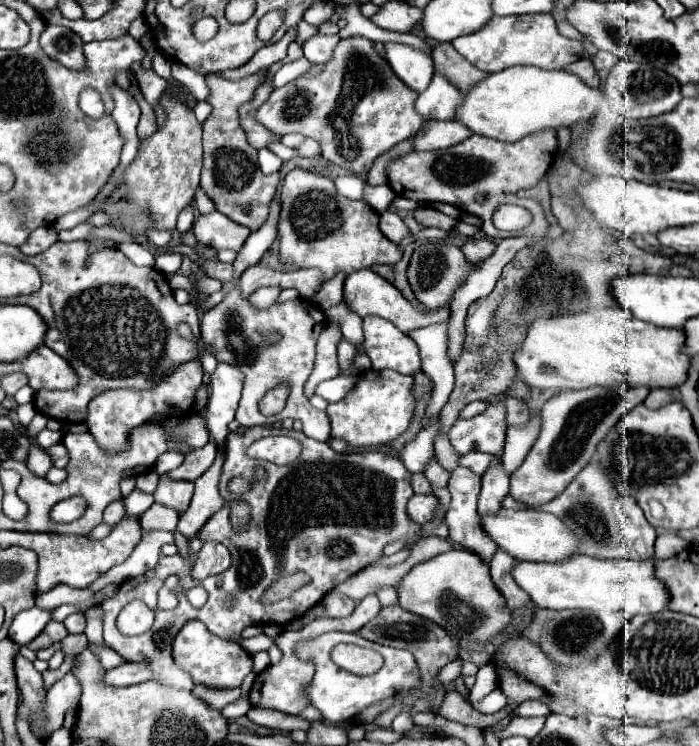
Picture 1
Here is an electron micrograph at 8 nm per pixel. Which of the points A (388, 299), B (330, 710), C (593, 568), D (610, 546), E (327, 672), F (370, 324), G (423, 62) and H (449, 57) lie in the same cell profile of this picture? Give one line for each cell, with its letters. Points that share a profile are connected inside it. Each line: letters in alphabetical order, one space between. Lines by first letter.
A
B E
C
D
F
G
H

